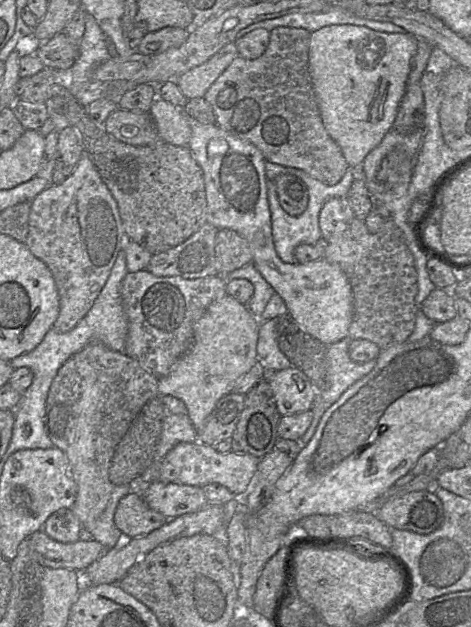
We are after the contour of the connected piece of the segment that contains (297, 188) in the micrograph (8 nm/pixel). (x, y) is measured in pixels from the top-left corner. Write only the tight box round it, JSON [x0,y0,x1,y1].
[275,174,309,216]

